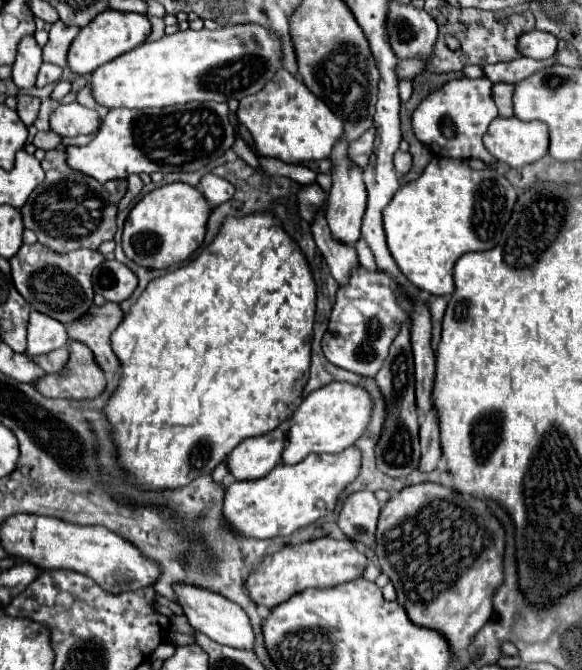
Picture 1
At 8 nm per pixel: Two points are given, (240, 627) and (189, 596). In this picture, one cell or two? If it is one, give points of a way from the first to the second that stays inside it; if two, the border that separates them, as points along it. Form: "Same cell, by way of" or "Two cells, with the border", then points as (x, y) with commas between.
Same cell, by way of (224, 617)

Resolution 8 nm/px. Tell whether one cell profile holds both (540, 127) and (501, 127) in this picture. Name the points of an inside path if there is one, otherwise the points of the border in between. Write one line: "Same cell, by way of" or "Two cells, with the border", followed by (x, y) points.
Same cell, by way of (515, 128)

